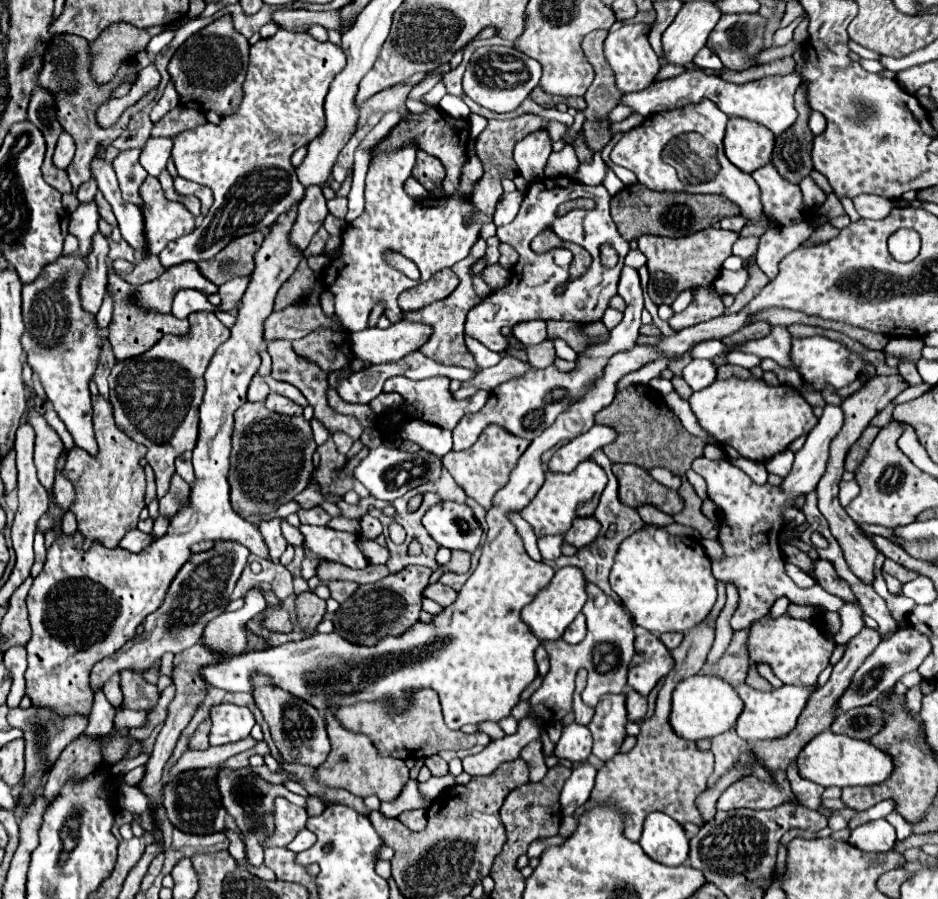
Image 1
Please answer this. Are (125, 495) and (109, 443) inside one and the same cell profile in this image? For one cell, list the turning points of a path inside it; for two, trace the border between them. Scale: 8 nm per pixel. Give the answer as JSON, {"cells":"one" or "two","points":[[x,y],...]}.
{"cells":"one","points":[[125,481],[118,470]]}

